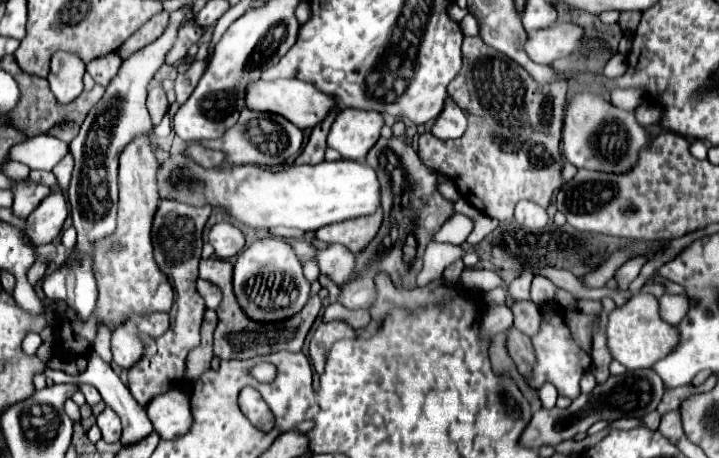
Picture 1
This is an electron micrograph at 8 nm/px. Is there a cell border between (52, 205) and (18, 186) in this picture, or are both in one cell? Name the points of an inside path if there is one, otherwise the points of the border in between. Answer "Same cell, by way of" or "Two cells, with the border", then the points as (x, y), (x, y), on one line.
Two cells, with the border (24, 223), (35, 211), (35, 208), (50, 194), (50, 187)

